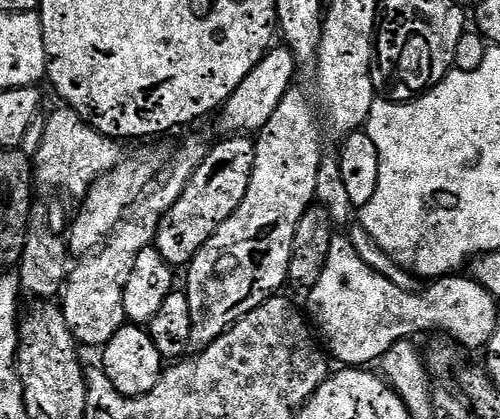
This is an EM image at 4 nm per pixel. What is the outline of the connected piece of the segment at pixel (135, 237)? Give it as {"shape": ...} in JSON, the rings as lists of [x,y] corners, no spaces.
{"shape":[[[197,137],[191,138],[178,151],[177,158],[169,165],[169,170],[166,173],[164,170],[156,178],[152,188],[122,217],[121,222],[113,228],[113,232],[105,238],[100,248],[82,256],[78,260],[81,262],[74,269],[72,266],[68,270],[63,292],[59,297],[59,308],[78,346],[103,347],[113,338],[115,331],[119,331],[121,326],[126,324],[123,287],[127,283],[127,275],[131,275],[131,267],[135,267],[135,255],[154,244],[161,218],[177,202],[179,195],[183,195],[191,175],[205,158],[206,152],[207,145]]]}

